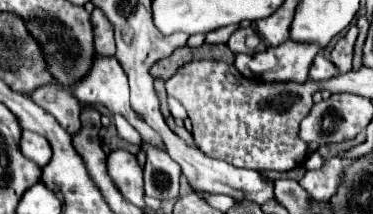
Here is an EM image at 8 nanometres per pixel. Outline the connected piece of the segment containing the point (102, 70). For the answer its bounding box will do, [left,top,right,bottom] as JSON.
[73,55,165,151]

